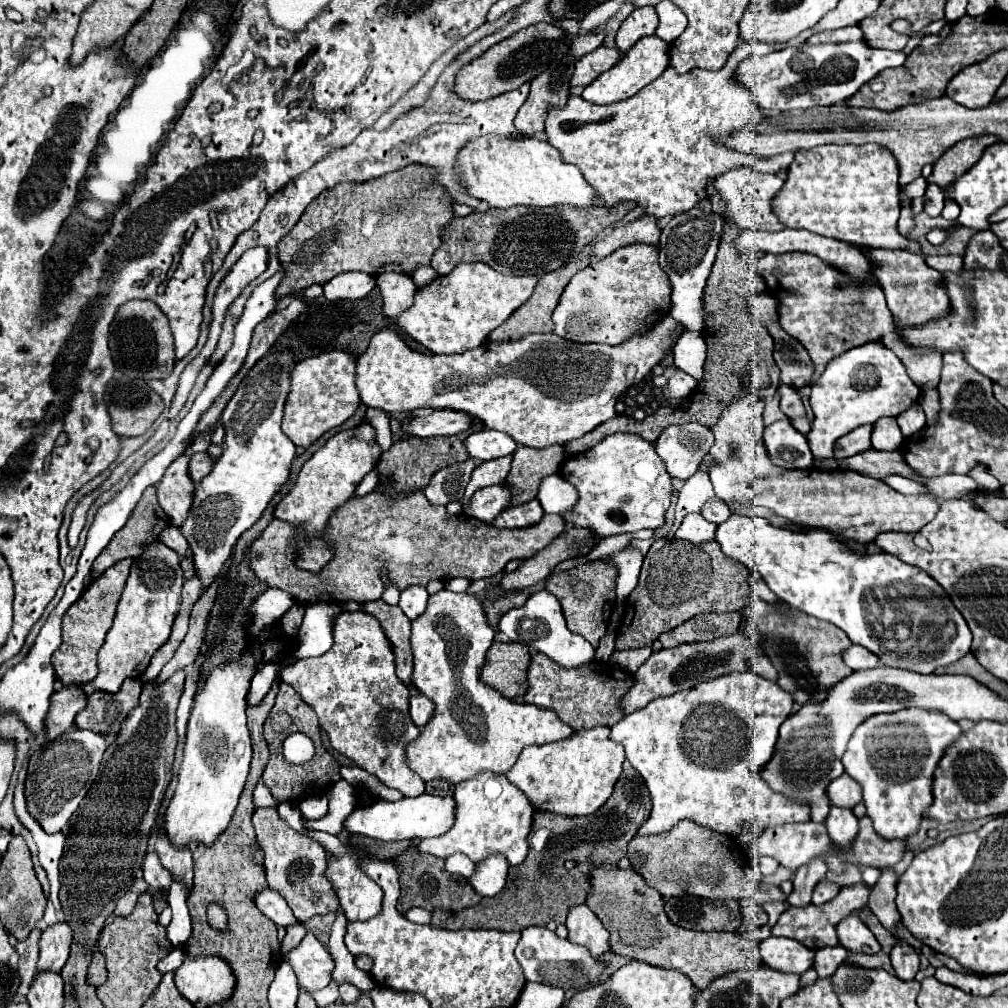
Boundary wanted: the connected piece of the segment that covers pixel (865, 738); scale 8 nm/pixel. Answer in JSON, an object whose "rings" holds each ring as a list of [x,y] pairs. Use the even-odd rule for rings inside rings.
{"rings":[[[906,707],[896,713],[878,713],[860,723],[844,753],[846,773],[860,783],[866,815],[882,839],[908,839],[920,829],[924,811],[934,803],[932,775],[946,747],[960,735],[956,721],[940,711]]]}

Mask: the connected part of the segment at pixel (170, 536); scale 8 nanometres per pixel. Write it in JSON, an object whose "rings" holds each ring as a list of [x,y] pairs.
{"rings":[[[176,525],[166,527],[166,529],[160,533],[160,541],[162,541],[164,545],[168,545],[170,549],[174,549],[182,559],[188,555],[188,543],[186,543],[180,527],[176,527]]]}

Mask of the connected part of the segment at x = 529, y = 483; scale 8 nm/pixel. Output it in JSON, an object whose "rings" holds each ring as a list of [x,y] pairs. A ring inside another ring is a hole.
{"rings":[[[552,445],[544,449],[518,447],[514,451],[512,469],[506,477],[506,483],[510,483],[514,493],[512,505],[522,505],[534,499],[542,479],[560,471],[562,459],[564,459],[562,445]]]}

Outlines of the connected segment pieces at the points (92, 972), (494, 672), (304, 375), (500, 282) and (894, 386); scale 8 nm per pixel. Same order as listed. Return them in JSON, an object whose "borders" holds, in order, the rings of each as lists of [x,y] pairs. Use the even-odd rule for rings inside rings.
{"borders":[[[[96,949],[96,955],[88,967],[88,983],[98,987],[108,979],[108,971],[106,971],[106,957]]],[[[494,641],[480,669],[480,679],[492,685],[504,697],[522,697],[526,693],[526,667],[530,651],[520,643]]],[[[334,349],[304,359],[294,367],[292,387],[286,399],[282,421],[282,431],[290,435],[294,445],[308,449],[325,432],[339,426],[339,423],[344,423],[345,419],[356,412],[361,404],[356,388],[356,361],[358,361],[356,355],[342,349]]],[[[462,263],[450,275],[436,277],[428,287],[416,291],[414,305],[392,321],[396,321],[412,339],[422,343],[432,353],[464,353],[480,347],[490,331],[502,325],[522,303],[526,303],[528,297],[532,295],[536,281],[538,281],[536,277],[502,275],[486,263]]],[[[866,343],[854,347],[840,357],[834,357],[820,379],[812,385],[810,405],[814,411],[810,445],[816,449],[814,459],[832,457],[834,441],[864,423],[876,423],[880,417],[898,417],[918,403],[920,387],[908,377],[904,363],[884,343]]]]}

